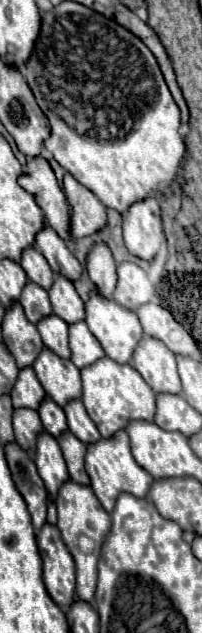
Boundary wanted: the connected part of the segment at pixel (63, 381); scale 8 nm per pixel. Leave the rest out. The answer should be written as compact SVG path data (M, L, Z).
M43 347L33 363L33 369L45 393L61 407L69 399L81 397L81 375L71 359L61 359L51 349Z

